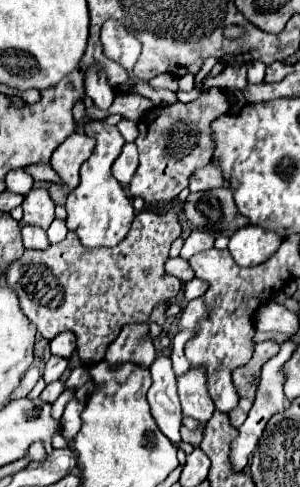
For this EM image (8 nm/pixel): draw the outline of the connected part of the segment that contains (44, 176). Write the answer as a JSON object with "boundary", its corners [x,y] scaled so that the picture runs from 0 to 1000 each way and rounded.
{"boundary":[[[123,337],[123,341],[90,341],[83,353],[97,353],[97,361],[110,370],[163,370],[163,374],[203,374],[197,361],[177,353],[177,345],[163,337]]]}

